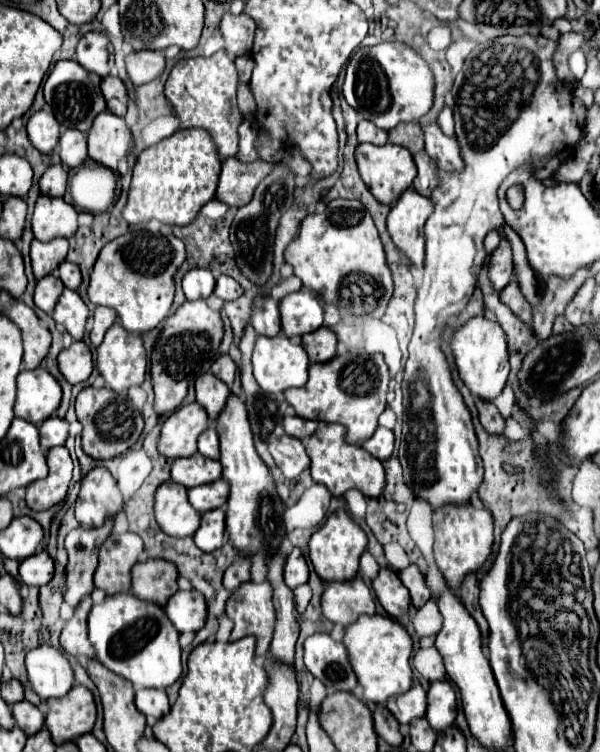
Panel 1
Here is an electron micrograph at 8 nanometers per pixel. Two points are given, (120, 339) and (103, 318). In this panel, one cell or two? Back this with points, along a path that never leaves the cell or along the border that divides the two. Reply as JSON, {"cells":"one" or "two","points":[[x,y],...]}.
{"cells":"two","points":[[93,348],[100,346],[100,344],[103,342],[104,336],[106,335],[106,332],[115,323],[118,322]]}

